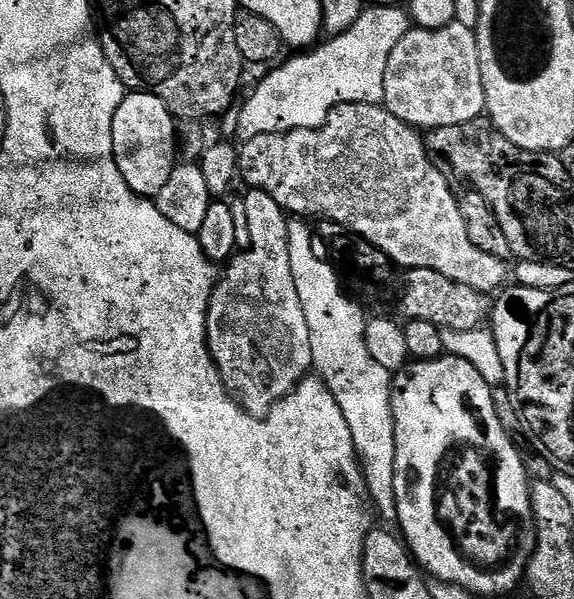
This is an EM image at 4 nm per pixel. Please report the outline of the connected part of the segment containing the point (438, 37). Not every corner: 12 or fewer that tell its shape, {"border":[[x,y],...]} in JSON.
{"border":[[412,27],[382,104],[416,131],[487,108],[475,30]]}

